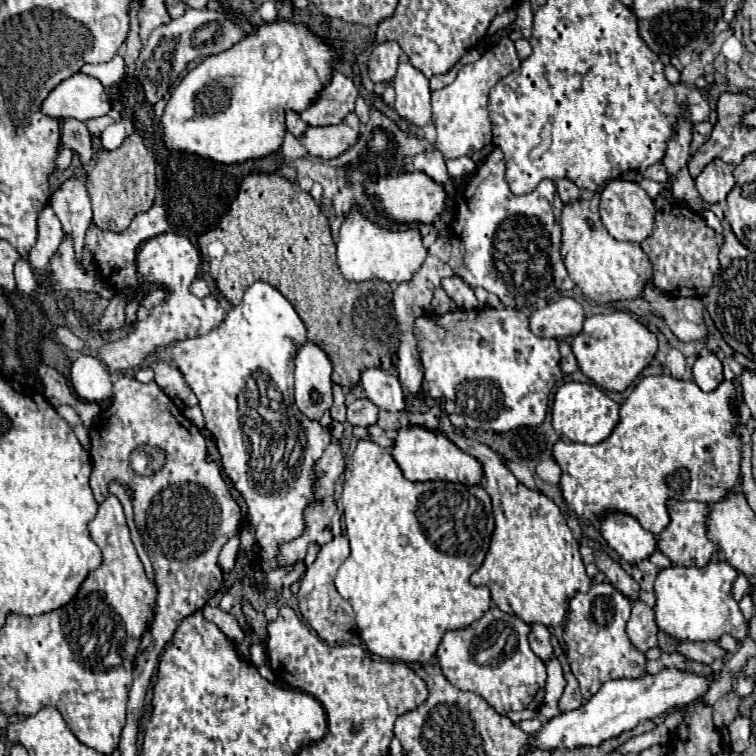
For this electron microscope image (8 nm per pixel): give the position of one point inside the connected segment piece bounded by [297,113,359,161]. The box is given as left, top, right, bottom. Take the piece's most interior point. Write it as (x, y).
(326, 143)

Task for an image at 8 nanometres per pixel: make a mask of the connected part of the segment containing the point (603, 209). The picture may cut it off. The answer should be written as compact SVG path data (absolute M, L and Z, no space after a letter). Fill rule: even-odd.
M615 179L615 181L607 183L605 189L603 189L603 193L601 193L599 213L601 213L603 225L607 227L607 231L611 233L611 237L615 237L617 241L641 243L643 239L647 239L653 233L655 205L653 205L651 197L637 183L633 183L633 181Z

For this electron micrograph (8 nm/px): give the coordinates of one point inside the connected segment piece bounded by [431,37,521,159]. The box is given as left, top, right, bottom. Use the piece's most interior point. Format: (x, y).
(460, 114)

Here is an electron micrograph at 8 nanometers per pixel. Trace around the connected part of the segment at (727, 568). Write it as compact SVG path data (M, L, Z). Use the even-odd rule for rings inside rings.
M709 561L705 567L671 565L661 569L655 579L655 621L661 631L685 641L717 641L721 635L731 635L741 643L749 631L739 603L731 597L731 587L737 579L737 569L727 561Z

